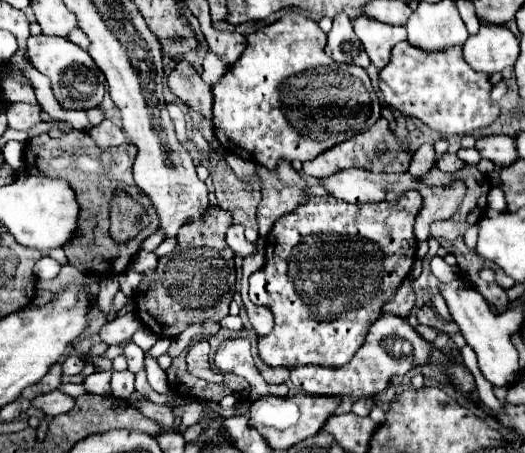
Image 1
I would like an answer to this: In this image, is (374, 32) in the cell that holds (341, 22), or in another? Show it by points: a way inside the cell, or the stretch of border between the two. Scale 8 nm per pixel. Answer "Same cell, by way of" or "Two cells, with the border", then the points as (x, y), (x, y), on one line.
Two cells, with the border (352, 20), (353, 29), (359, 41), (363, 44), (371, 64)

